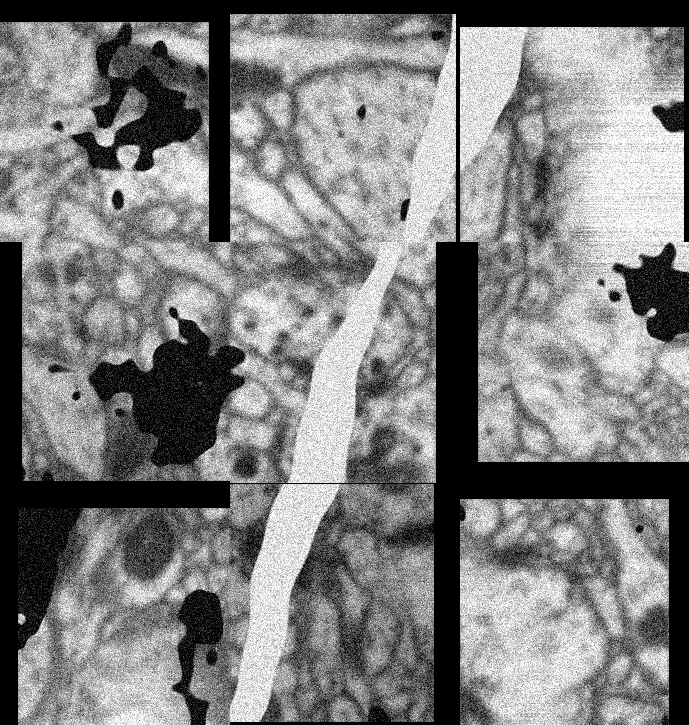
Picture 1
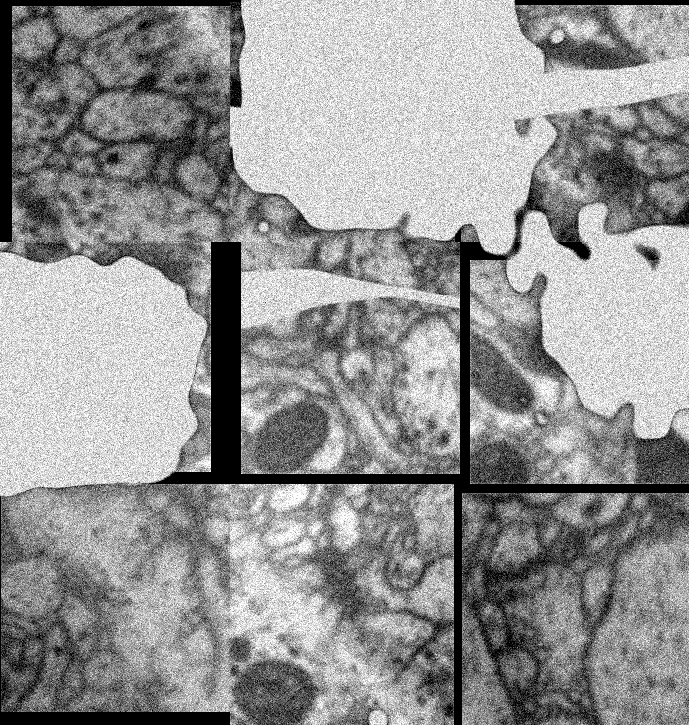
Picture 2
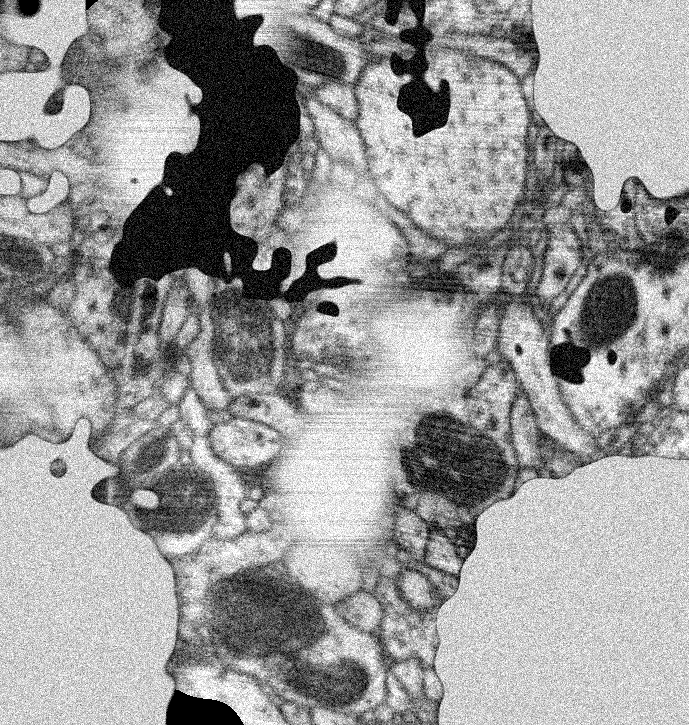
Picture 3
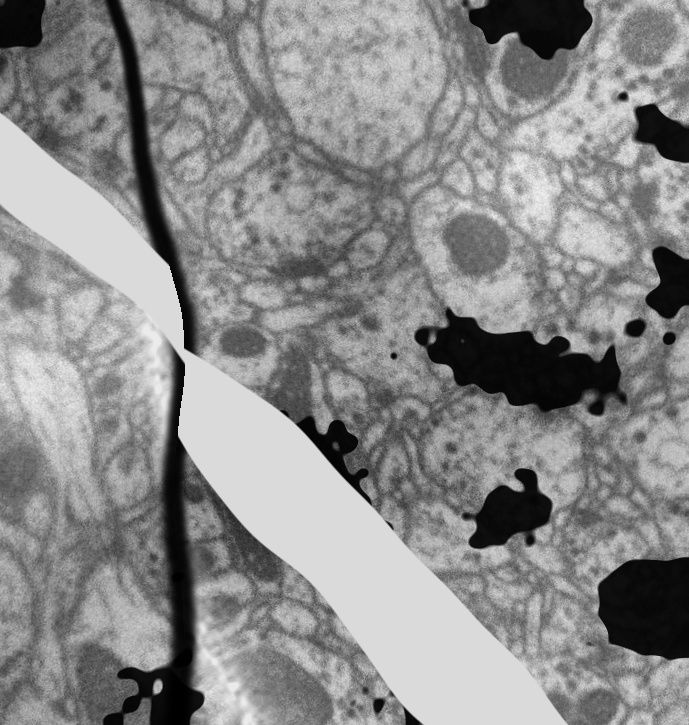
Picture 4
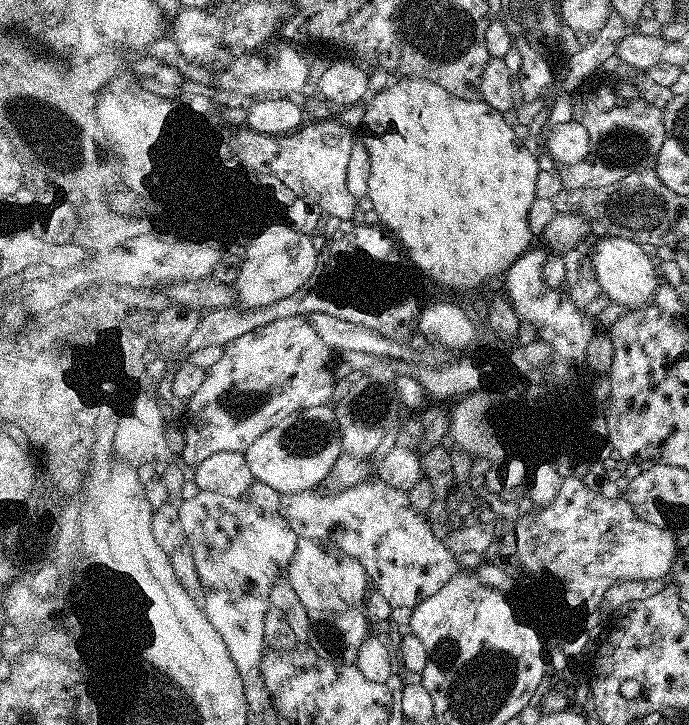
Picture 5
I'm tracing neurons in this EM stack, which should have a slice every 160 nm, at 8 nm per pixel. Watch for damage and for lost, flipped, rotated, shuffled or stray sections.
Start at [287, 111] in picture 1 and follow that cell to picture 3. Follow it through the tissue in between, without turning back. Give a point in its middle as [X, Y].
[342, 99]

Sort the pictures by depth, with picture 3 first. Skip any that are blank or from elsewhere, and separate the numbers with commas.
3, 1, 4, 5, 2

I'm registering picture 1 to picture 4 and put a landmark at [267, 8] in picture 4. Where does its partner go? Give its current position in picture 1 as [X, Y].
[306, 127]

